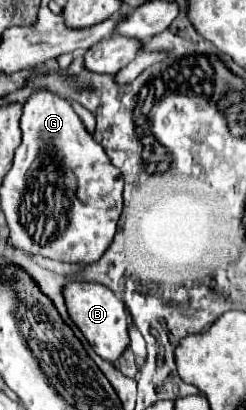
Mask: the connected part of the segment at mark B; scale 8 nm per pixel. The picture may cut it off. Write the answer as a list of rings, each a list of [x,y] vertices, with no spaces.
[[[71,281],[63,287],[63,299],[69,311],[69,317],[79,327],[83,337],[95,349],[99,357],[105,361],[115,363],[125,347],[129,347],[129,333],[127,333],[127,307],[125,303],[111,293],[105,285],[93,281]]]

